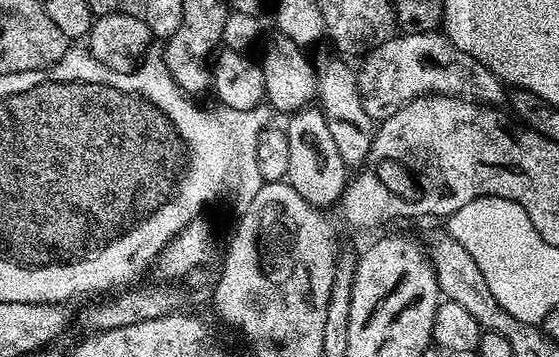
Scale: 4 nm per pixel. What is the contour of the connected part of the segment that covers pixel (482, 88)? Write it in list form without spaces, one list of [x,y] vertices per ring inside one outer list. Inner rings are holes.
[[[399,33],[364,56],[356,77],[362,106],[374,122],[381,123],[424,95],[455,96],[490,108],[502,108],[508,102],[509,93],[502,78],[466,55],[452,38],[450,41],[441,34]]]

